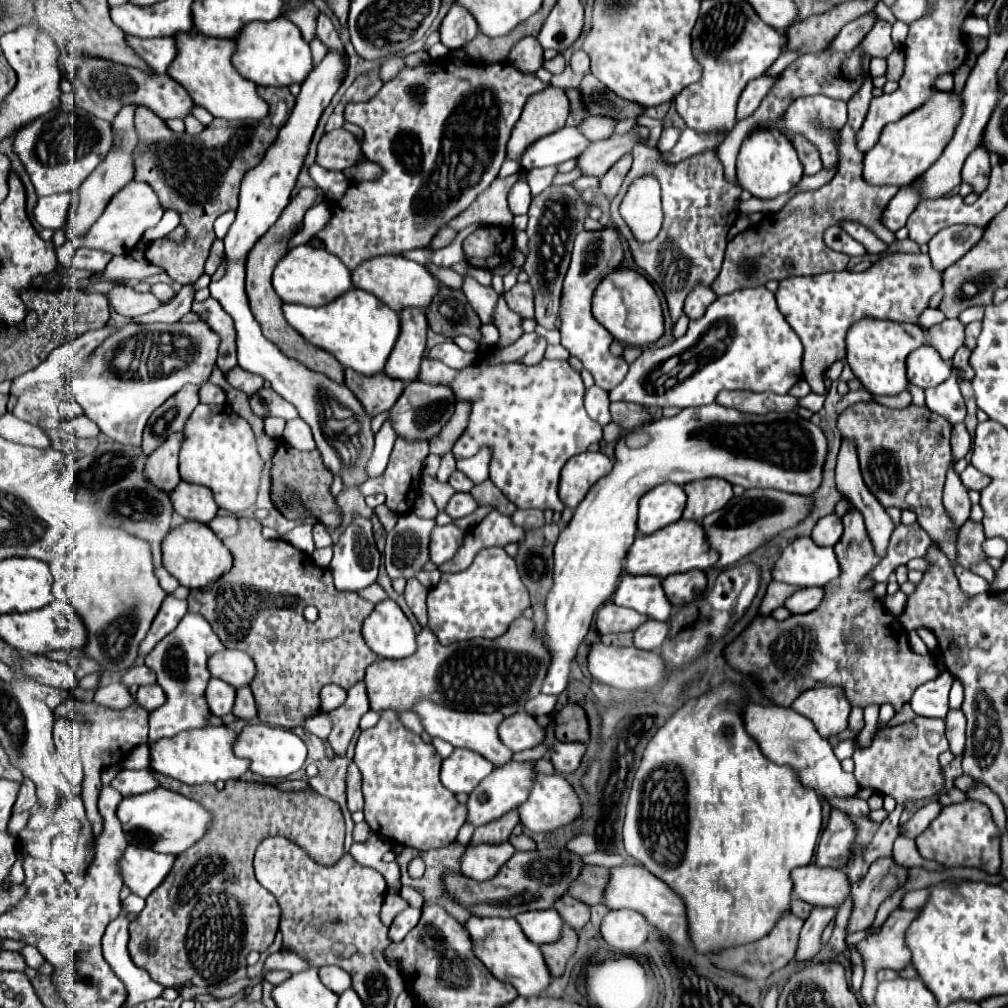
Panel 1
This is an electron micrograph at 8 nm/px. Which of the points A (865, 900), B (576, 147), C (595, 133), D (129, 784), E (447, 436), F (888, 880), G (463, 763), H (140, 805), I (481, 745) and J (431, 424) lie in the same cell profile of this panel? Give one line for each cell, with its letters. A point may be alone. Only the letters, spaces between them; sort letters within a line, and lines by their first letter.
A F
B
C
D
E
G
H
I
J

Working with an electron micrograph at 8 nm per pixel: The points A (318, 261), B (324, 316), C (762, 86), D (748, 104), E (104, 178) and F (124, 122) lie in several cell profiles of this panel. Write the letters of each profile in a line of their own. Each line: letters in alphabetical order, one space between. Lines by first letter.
A
B
C D
E F

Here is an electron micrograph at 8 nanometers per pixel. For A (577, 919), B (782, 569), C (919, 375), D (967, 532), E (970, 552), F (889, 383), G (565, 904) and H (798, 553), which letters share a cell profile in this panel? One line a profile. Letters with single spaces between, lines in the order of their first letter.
A G
B H
C
D E
F

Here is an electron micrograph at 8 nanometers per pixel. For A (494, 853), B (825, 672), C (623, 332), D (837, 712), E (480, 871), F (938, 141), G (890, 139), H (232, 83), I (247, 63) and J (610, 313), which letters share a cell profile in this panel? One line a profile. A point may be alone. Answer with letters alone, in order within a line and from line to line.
A E
B
C J
D
F G
H
I

